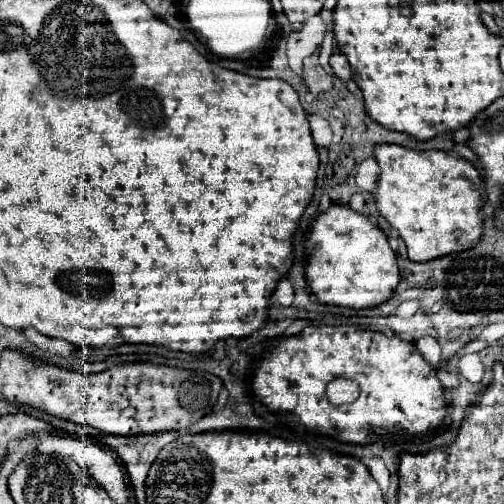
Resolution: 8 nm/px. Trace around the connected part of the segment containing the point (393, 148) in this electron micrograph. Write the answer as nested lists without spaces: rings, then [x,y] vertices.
[[[375,145],[375,161],[381,169],[375,189],[375,203],[379,213],[399,231],[401,239],[407,245],[411,261],[431,261],[449,253],[457,253],[475,243],[481,237],[483,219],[479,217],[481,209],[481,175],[467,159],[449,155],[445,151],[413,151],[401,145]]]

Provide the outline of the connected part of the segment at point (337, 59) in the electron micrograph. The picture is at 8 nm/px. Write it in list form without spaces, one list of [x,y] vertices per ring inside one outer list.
[[[333,53],[333,57],[331,57],[331,67],[333,67],[333,71],[335,71],[335,75],[341,79],[341,81],[349,81],[351,79],[351,67],[349,67],[349,63],[347,63],[347,59],[341,55],[341,53]]]

